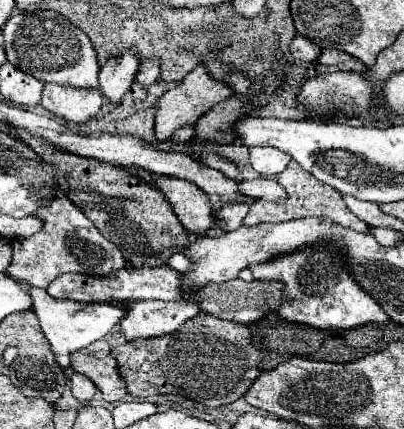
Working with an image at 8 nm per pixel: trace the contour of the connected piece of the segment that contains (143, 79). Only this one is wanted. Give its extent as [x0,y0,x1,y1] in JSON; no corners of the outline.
[135,60,159,86]

